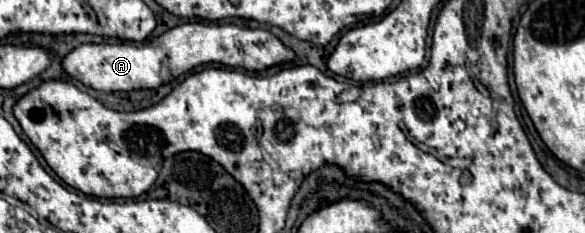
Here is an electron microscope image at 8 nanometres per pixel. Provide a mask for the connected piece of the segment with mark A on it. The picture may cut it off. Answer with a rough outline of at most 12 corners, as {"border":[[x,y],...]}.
{"border":[[185,23],[147,43],[75,47],[63,69],[105,93],[153,89],[205,63],[295,59],[265,29]]}

